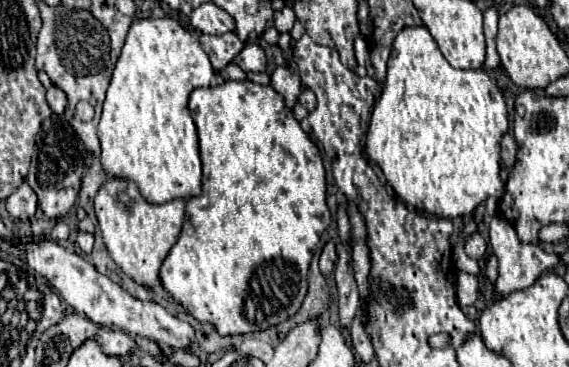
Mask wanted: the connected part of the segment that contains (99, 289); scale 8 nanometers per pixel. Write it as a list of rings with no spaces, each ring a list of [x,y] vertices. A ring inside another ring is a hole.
[[[46,241],[46,243],[38,243],[38,247],[32,249],[30,261],[32,261],[32,267],[42,277],[46,277],[48,283],[62,295],[62,299],[76,313],[86,315],[90,321],[104,325],[104,327],[118,325],[120,329],[124,329],[130,335],[142,335],[156,343],[166,343],[176,349],[190,345],[190,339],[194,335],[192,325],[170,315],[166,309],[162,309],[156,303],[134,299],[120,285],[110,281],[106,275],[98,273],[82,255],[64,249],[62,245],[54,243],[54,241]]]

